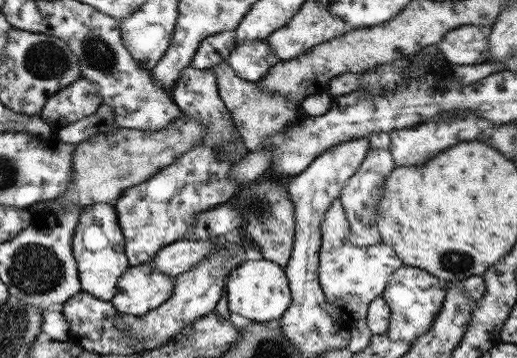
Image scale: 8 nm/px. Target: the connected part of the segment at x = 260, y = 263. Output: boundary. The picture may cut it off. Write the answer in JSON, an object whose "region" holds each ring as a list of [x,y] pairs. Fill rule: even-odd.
{"region":[[[265,258],[245,259],[239,264],[226,281],[226,293],[230,313],[243,315],[251,322],[279,320],[292,300],[288,277],[283,266]]]}

